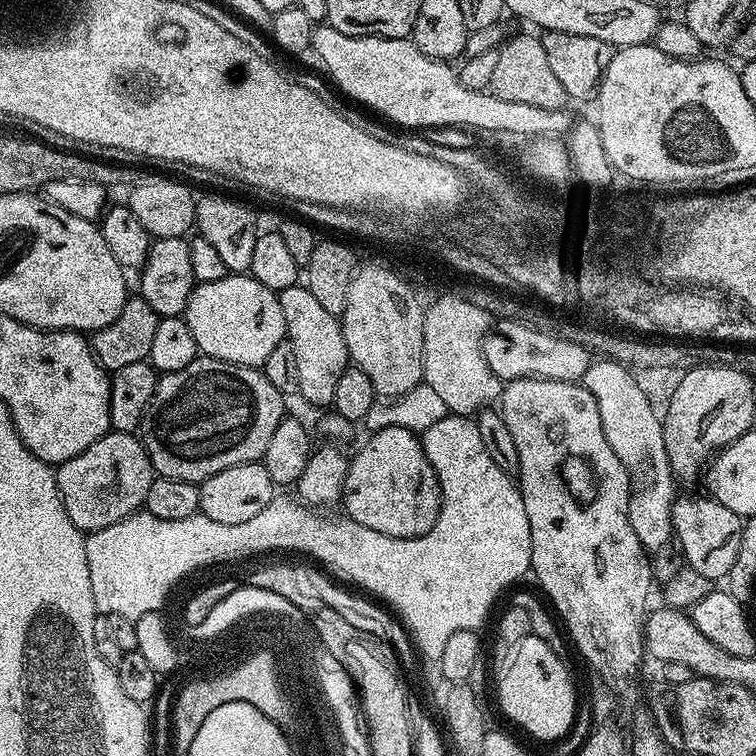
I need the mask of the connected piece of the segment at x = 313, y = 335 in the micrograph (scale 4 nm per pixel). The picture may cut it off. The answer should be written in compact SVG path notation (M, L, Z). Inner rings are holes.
M297 282L286 290L278 293L280 305L282 306L282 318L284 319L284 330L290 346L294 346L294 355L298 365L298 396L306 403L313 404L316 408L327 409L334 398L334 389L342 379L342 374L350 366L348 351L346 350L346 338L340 329L341 321L330 310L326 310L318 303L318 298L310 294L310 290L303 283Z

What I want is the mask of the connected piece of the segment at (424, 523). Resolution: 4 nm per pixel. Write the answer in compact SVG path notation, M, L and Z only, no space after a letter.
M386 428L371 433L367 439L348 462L342 497L342 508L348 511L345 512L347 519L390 538L418 538L426 534L440 513L440 483L434 474L434 466L430 466L426 458L421 437L410 429Z

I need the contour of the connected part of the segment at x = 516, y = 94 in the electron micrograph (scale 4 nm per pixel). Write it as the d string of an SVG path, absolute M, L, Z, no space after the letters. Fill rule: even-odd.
M528 32L522 33L521 36L509 35L500 45L498 63L496 63L488 88L498 98L538 106L541 110L561 110L569 103L566 90L562 90L562 82L558 82L546 58L546 49L542 47L540 36L536 34L531 36Z

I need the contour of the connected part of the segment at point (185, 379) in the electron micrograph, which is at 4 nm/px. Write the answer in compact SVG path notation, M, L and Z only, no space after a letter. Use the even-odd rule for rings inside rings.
M200 354L197 355L194 362L190 362L190 366L186 366L186 370L166 372L157 379L154 398L142 418L138 435L143 443L144 449L148 451L153 473L155 473L157 477L165 476L166 478L185 480L191 484L199 485L201 482L210 479L214 474L218 474L218 470L226 470L230 466L238 466L239 464L263 461L264 455L266 454L266 446L270 443L270 437L274 434L274 426L278 426L278 422L283 420L286 415L284 404L286 404L286 397L278 390L274 390L274 386L270 386L270 382L264 377L264 373L260 368L247 368L241 364L222 362L221 360L215 360L209 356Z

